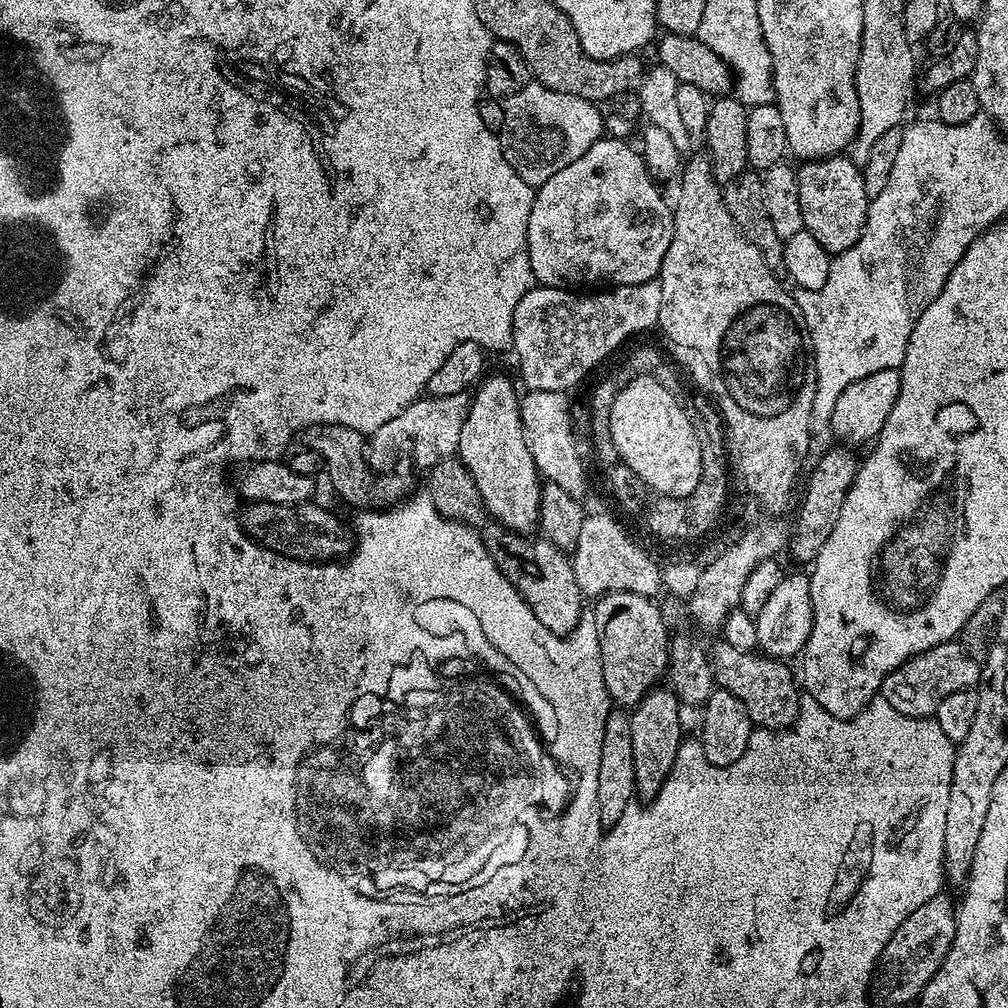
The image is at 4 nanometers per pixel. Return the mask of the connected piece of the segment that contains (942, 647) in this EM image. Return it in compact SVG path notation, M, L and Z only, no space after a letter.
M959 642L939 644L930 650L920 652L917 656L911 656L902 666L898 666L894 671L889 672L880 684L879 695L884 696L883 703L887 707L902 710L902 714L931 717L942 702L942 698L946 698L955 692L975 689L980 679L980 670L981 665L974 658L970 658L970 654L966 654L966 650Z

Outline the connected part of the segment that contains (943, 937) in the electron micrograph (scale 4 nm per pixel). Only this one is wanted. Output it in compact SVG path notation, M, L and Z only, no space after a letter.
M941 894L930 898L930 902L922 902L922 906L918 906L918 910L914 910L914 914L910 914L910 918L906 918L906 922L902 922L902 926L898 926L898 930L894 932L890 942L884 947L878 965L878 984L884 987L885 994L894 1003L911 1005L919 997L920 991L928 985L933 974L944 964L946 954L954 942L957 911L954 900L952 904L952 900L947 894Z

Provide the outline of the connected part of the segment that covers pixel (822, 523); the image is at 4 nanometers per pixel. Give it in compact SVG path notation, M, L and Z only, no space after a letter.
M833 446L824 457L816 464L816 469L812 472L812 477L808 480L808 489L804 492L804 502L800 506L800 514L796 518L795 526L791 529L788 537L787 555L792 555L794 559L805 566L811 565L817 558L818 554L822 554L822 546L826 546L826 538L830 538L830 530L834 526L834 522L838 522L838 514L842 510L842 502L846 502L846 494L850 490L850 486L856 477L858 467L858 456L856 456L851 447Z

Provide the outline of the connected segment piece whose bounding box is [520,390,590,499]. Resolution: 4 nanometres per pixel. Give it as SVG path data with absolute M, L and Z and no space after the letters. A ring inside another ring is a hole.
M527 391L521 397L520 417L523 432L526 434L527 445L530 446L531 456L535 460L536 469L549 482L562 487L576 499L587 495L590 480L582 472L581 461L577 458L577 451L570 438L572 424L570 422L571 408L569 396L557 396L550 391ZM568 470L580 470L580 486L572 488L568 478Z

